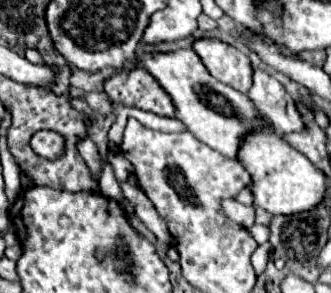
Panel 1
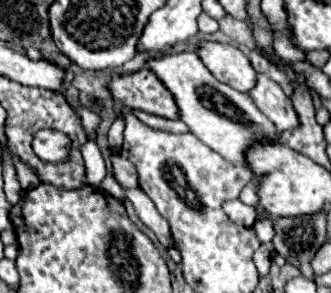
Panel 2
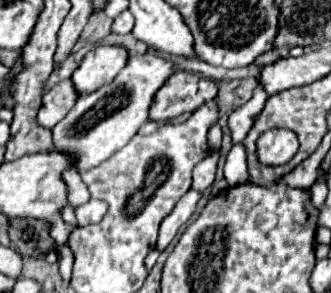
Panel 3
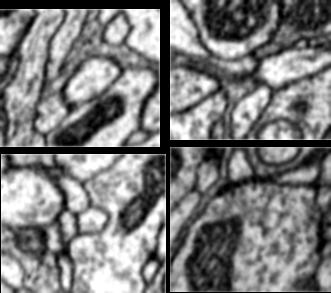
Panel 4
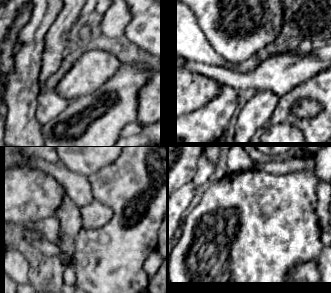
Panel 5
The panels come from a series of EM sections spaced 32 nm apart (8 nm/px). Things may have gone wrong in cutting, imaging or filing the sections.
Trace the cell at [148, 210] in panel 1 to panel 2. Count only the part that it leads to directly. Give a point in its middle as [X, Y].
[146, 212]

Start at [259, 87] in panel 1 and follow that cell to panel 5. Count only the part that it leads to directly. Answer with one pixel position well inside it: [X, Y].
[50, 104]

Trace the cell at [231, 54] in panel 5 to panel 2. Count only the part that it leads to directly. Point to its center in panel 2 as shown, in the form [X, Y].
[102, 9]

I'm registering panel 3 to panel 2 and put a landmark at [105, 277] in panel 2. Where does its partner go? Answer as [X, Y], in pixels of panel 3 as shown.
[225, 277]

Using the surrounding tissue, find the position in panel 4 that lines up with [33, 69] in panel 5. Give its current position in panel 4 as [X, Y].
[33, 78]

